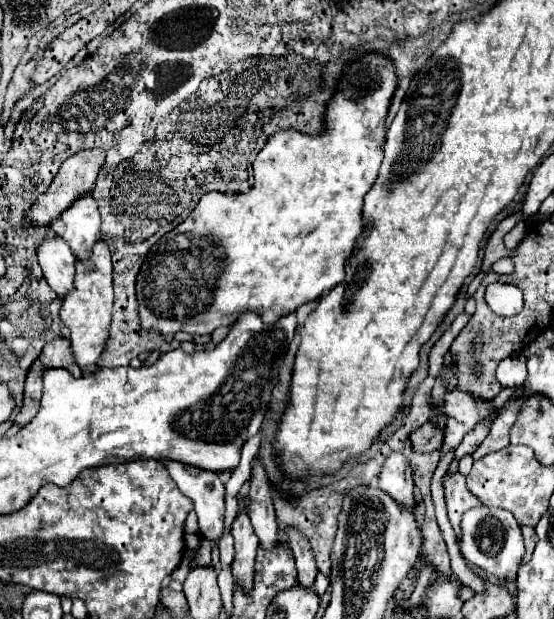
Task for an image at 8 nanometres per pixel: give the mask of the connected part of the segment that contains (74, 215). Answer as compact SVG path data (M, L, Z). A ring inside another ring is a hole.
M90 193L78 197L60 217L66 225L62 237L70 243L76 257L86 259L100 239L100 213L94 197Z

